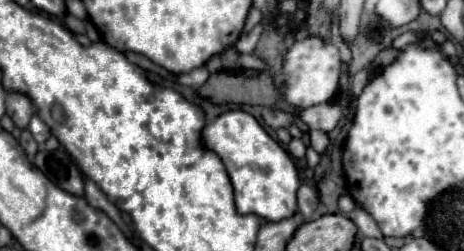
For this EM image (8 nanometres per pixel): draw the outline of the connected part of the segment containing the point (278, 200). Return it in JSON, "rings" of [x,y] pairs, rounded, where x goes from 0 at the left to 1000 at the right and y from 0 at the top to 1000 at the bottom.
{"rings":[[[489,442],[438,514],[438,562],[450,594],[476,618],[489,665],[506,753],[511,849],[545,849],[563,873],[593,888],[627,873],[644,841],[640,753],[649,729],[640,665],[623,610],[571,530],[550,466],[528,442]]]}

